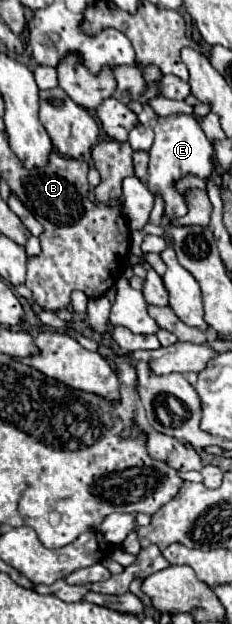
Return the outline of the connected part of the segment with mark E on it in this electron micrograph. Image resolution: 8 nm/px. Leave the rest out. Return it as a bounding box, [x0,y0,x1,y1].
[148,114,214,222]

